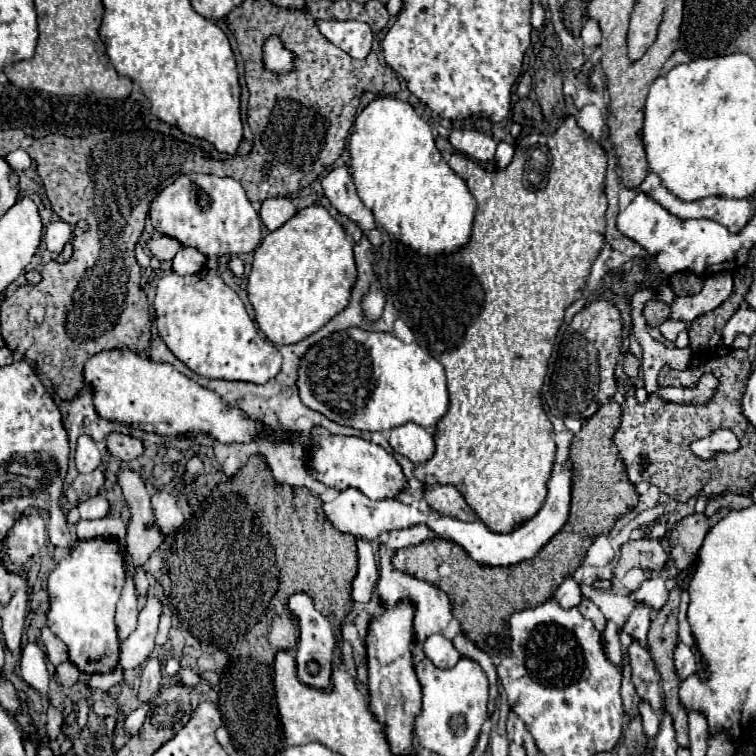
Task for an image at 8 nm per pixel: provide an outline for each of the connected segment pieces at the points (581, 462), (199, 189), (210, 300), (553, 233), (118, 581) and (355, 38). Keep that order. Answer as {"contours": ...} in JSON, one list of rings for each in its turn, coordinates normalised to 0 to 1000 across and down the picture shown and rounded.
{"contours":[[[[803,532],[758,577],[753,590],[753,608],[761,614],[761,619],[755,619],[761,624],[755,632],[755,683],[745,696],[745,704],[737,704],[705,741],[671,751],[644,751],[626,743],[620,733],[602,717],[573,712],[552,722],[525,728],[520,735],[522,754],[538,757],[552,767],[565,767],[567,772],[575,772],[581,780],[591,783],[599,815],[607,820],[612,839],[644,865],[649,860],[647,868],[665,868],[668,862],[673,865],[673,833],[668,847],[668,825],[673,815],[726,794],[734,778],[739,778],[747,765],[758,762],[784,714],[795,706],[803,706],[819,683],[843,669],[843,651],[829,632],[827,611],[821,608],[811,585],[811,574],[816,571],[819,561],[821,537],[816,532]]],[[[279,230],[239,233],[200,267],[197,288],[208,307],[276,339],[335,333],[345,320],[345,291],[321,246],[308,235],[287,235]]],[[[269,357],[258,365],[237,365],[231,360],[216,362],[208,373],[205,392],[208,437],[221,460],[255,492],[276,503],[313,503],[332,508],[351,508],[366,497],[372,487],[372,466],[340,437],[337,426],[329,421],[319,394],[308,381],[303,381],[287,357]]],[[[753,153],[742,164],[742,169],[737,172],[737,185],[739,185],[737,190],[745,198],[726,201],[730,213],[729,220],[694,220],[694,185],[687,188],[689,193],[684,190],[679,214],[671,220],[671,225],[642,228],[631,214],[620,212],[618,206],[599,204],[597,212],[591,214],[594,222],[607,235],[612,235],[620,254],[631,265],[631,283],[628,283],[623,317],[618,320],[618,325],[607,328],[604,333],[578,336],[578,339],[554,336],[546,328],[520,317],[515,349],[512,349],[515,397],[520,397],[520,405],[525,407],[528,421],[546,437],[552,452],[557,458],[562,458],[567,463],[567,468],[586,481],[589,495],[591,495],[591,516],[594,516],[594,542],[578,558],[578,566],[575,566],[575,590],[578,590],[575,601],[573,601],[570,608],[554,614],[546,627],[562,643],[570,643],[570,640],[597,640],[597,643],[602,643],[612,653],[612,659],[618,661],[623,675],[631,680],[631,685],[649,704],[679,704],[687,693],[692,693],[702,683],[708,683],[708,677],[713,677],[713,672],[718,669],[718,664],[724,659],[724,638],[729,632],[729,622],[731,622],[731,614],[734,614],[734,582],[731,582],[731,561],[726,558],[726,553],[718,545],[713,519],[716,519],[718,500],[721,500],[721,492],[724,492],[724,476],[726,476],[729,463],[731,463],[731,450],[734,450],[737,437],[739,437],[742,423],[745,423],[745,413],[747,413],[750,405],[755,405],[769,392],[769,386],[776,376],[782,349],[798,328],[798,310],[792,304],[800,304],[800,284],[798,283],[802,283],[804,272],[804,265],[798,251],[803,206],[800,206],[798,196],[763,167],[758,153]]],[[[102,714],[91,733],[75,746],[75,751],[65,762],[65,807],[62,807],[62,828],[73,841],[89,854],[91,873],[104,878],[107,889],[112,892],[144,892],[157,878],[157,841],[152,825],[152,799],[160,786],[165,765],[163,733],[155,717],[144,714]]],[[[476,28],[419,29],[425,45],[456,66],[467,77],[483,77],[491,69],[495,44],[489,34]]]]}

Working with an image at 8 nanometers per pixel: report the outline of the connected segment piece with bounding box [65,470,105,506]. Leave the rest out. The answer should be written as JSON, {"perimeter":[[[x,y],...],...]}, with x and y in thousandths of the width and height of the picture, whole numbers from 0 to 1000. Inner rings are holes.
{"perimeter":[[[126,622],[126,624],[118,624],[118,627],[104,627],[97,640],[89,646],[89,661],[102,669],[107,664],[112,664],[115,659],[126,656],[131,651],[131,646],[136,643],[139,632],[134,627],[134,622]]]}

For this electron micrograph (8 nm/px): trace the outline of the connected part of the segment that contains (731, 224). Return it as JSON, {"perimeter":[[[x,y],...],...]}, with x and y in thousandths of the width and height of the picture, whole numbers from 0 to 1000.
{"perimeter":[[[858,228],[858,233],[845,246],[856,259],[861,259],[866,267],[872,267],[877,275],[882,275],[890,286],[901,291],[914,288],[935,288],[956,296],[967,307],[980,307],[988,299],[988,291],[996,286],[996,275],[991,265],[975,265],[975,262],[954,262],[954,259],[938,259],[919,267],[903,267],[893,257],[888,257],[872,238],[869,230]]]}

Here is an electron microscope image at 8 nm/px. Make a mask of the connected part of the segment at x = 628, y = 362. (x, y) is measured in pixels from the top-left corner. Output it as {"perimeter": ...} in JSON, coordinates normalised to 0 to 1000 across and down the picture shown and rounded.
{"perimeter":[[[829,466],[829,468],[827,468],[827,476],[824,476],[827,495],[829,495],[832,500],[840,500],[843,492],[845,492],[845,484],[848,484],[848,479],[845,479],[835,466]]]}

